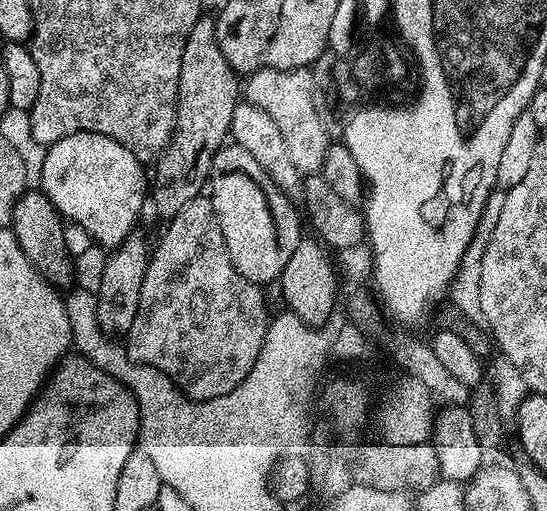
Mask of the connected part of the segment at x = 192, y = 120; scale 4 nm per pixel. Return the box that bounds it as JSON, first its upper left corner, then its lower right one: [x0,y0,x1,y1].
[148,16,240,220]

